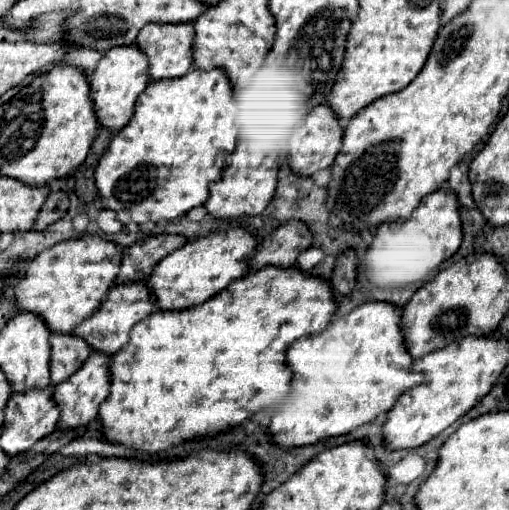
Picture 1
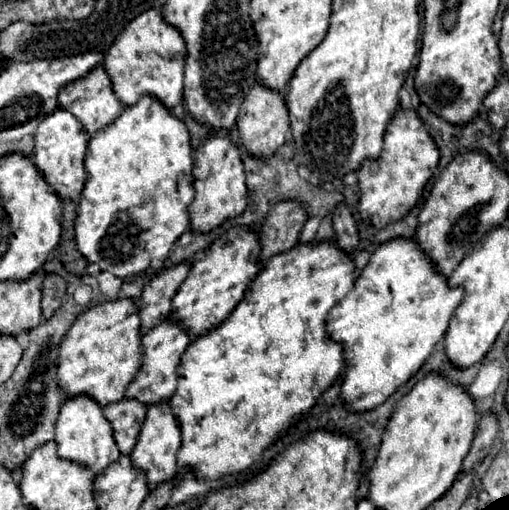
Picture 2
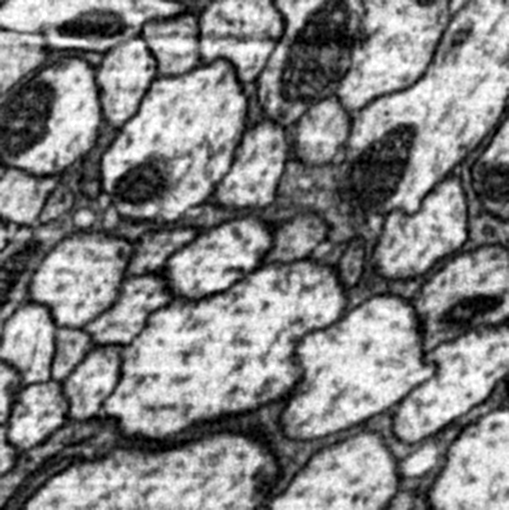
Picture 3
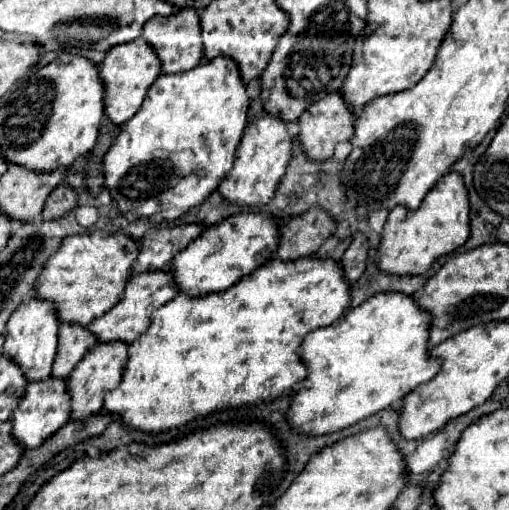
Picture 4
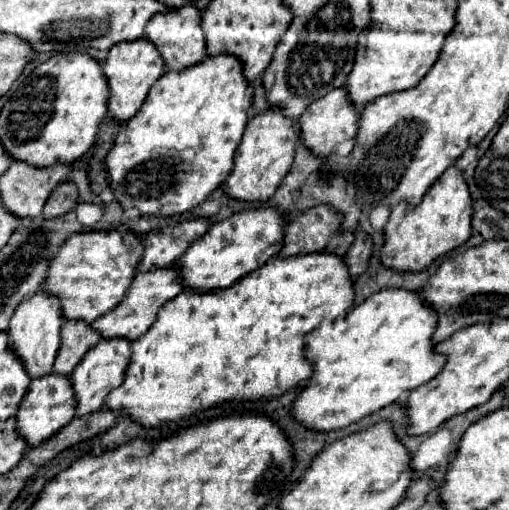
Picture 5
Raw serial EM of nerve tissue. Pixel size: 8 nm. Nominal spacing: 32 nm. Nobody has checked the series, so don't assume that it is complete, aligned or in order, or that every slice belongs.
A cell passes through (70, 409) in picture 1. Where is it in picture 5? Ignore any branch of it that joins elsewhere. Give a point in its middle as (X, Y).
(103, 370)

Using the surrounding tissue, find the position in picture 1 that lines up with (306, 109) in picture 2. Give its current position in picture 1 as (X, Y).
(362, 144)

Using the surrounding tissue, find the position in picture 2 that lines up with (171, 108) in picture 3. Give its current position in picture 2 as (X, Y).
(117, 156)

